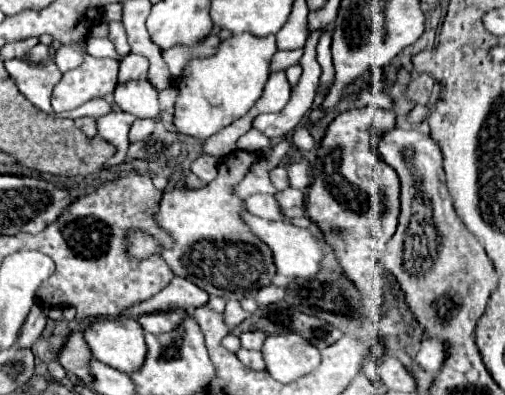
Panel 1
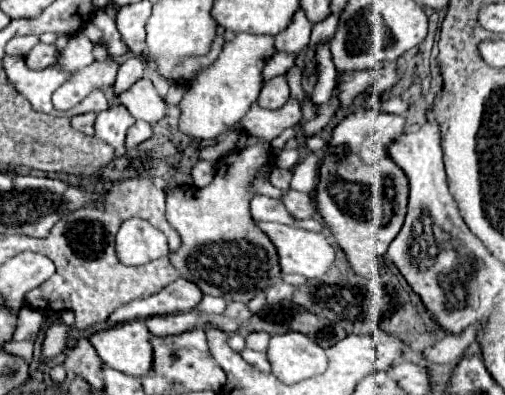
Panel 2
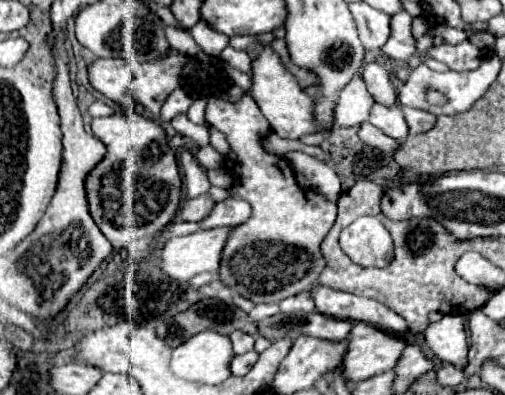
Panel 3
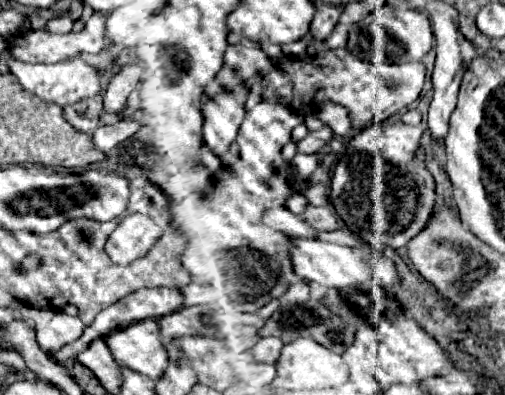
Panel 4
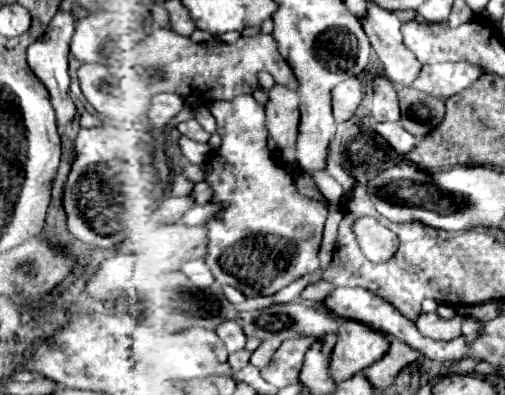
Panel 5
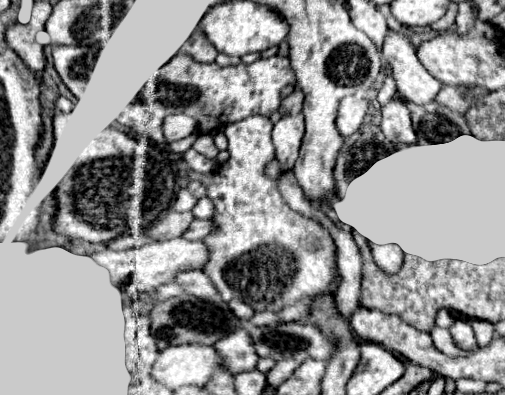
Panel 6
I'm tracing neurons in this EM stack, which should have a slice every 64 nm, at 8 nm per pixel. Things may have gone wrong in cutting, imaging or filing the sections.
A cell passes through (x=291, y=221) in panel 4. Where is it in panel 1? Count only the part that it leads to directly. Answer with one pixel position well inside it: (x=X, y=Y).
(x=264, y=207)

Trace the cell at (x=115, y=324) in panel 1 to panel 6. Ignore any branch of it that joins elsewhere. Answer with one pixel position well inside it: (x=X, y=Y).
(x=379, y=368)

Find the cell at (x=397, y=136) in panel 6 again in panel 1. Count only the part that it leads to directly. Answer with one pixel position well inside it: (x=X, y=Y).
(x=134, y=66)

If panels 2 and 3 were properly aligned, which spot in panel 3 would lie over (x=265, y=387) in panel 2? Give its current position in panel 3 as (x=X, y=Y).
(x=239, y=387)

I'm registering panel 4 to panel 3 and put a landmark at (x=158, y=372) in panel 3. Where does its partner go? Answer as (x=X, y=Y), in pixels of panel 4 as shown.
(x=348, y=378)

